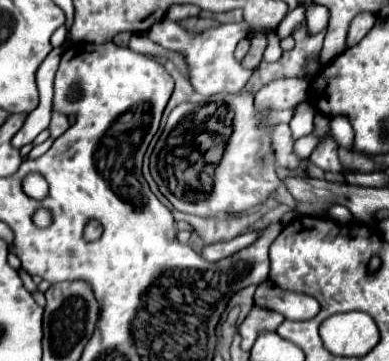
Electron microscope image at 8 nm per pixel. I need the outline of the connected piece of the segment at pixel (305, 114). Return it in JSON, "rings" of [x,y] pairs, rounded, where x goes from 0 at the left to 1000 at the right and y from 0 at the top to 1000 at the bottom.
{"rings":[[[781,283],[763,294],[753,330],[743,341],[758,385],[774,385],[774,380],[799,374],[810,363],[807,321],[805,305]]]}

